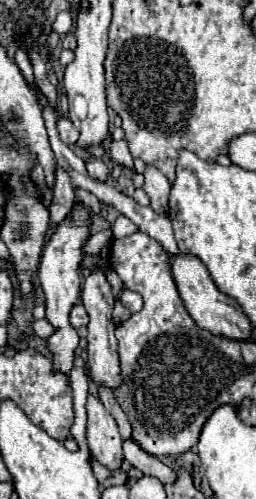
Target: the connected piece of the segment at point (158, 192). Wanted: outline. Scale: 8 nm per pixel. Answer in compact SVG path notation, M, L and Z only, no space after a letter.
M148 166L144 170L144 178L146 178L144 190L152 200L150 208L156 214L164 214L168 210L168 188L170 188L168 178L156 166Z

